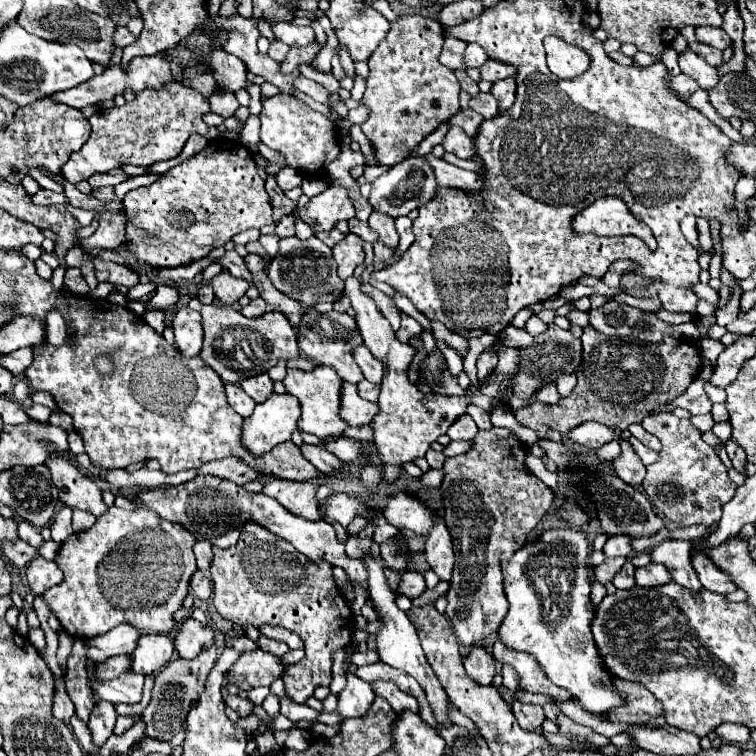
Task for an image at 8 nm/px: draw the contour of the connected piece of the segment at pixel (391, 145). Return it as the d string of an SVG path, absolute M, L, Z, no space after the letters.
M403 14L391 22L385 40L369 58L371 74L363 102L371 108L369 120L361 126L377 150L381 166L393 166L405 158L441 122L459 110L459 82L453 70L439 64L443 26L427 16Z

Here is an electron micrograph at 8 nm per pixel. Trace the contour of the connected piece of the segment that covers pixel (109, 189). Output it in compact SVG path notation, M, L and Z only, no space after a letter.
M105 186L105 188L99 188L99 190L93 190L91 192L97 200L101 202L119 202L117 194L115 194L115 188L113 186Z

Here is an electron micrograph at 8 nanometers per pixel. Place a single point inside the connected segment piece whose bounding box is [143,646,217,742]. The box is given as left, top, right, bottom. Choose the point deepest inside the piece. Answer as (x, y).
(179, 683)

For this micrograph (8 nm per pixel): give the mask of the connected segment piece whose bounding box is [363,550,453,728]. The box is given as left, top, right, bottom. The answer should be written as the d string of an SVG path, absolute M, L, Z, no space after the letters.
M363 550L363 562L367 564L367 592L369 592L369 600L373 604L373 610L377 612L377 620L381 622L381 628L377 632L377 652L379 652L381 662L389 664L391 668L403 670L409 676L413 676L421 684L421 688L425 690L427 700L429 700L429 704L433 708L433 714L435 714L435 720L439 722L439 726L441 728L451 726L453 722L449 720L449 714L447 714L447 706L449 706L447 692L443 690L443 686L435 678L435 674L431 672L431 666L427 664L427 658L423 654L423 648L419 644L419 638L417 638L417 632L415 632L411 620L405 616L403 610L397 608L397 604L395 604L397 594L391 590L381 564L371 556L371 550Z

